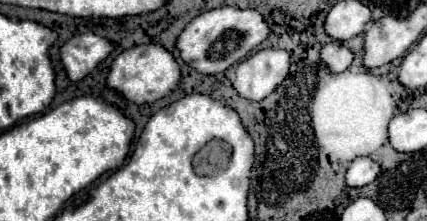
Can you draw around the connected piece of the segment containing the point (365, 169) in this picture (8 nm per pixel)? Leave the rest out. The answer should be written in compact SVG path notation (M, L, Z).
M356 158L346 172L346 184L352 188L362 188L362 186L374 182L378 174L380 174L380 164L376 160Z

